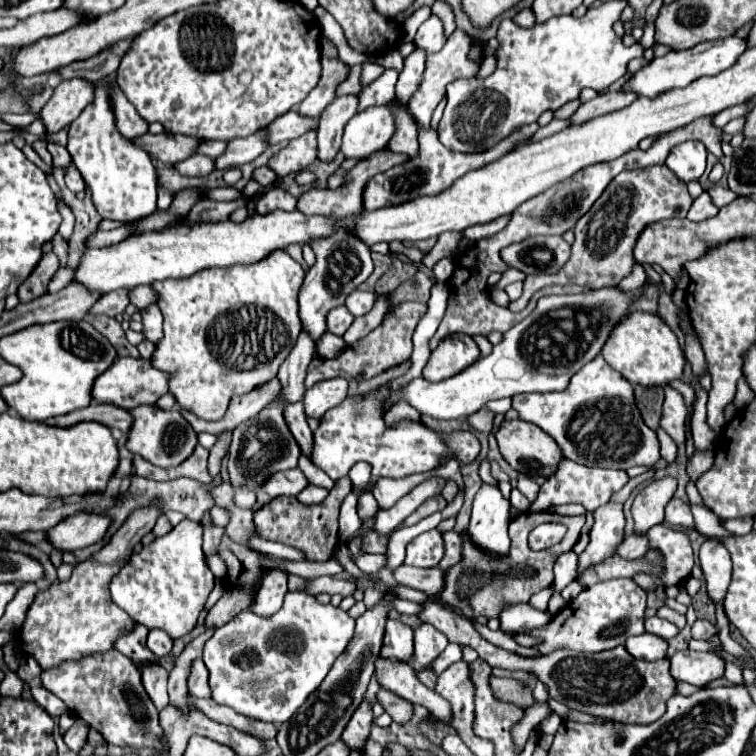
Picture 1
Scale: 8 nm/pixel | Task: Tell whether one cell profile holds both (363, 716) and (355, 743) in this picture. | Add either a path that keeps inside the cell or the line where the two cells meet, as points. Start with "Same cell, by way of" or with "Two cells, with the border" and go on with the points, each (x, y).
Same cell, by way of (364, 731)

